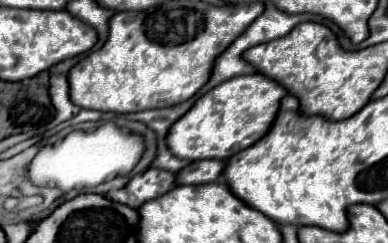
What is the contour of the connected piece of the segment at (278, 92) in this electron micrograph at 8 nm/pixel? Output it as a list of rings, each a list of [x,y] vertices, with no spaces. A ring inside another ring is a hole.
[[[260,73],[240,75],[230,81],[224,81],[222,85],[216,85],[214,89],[204,93],[192,105],[192,109],[188,109],[170,127],[166,135],[166,145],[174,157],[186,161],[228,159],[266,135],[284,95],[286,89],[282,85]]]

